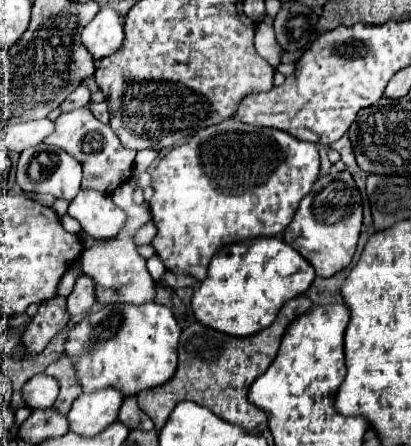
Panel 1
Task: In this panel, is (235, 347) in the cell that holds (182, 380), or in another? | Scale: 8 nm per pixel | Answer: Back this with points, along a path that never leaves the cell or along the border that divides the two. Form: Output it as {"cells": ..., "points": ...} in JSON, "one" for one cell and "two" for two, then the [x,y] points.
{"cells":"one","points":[[183,375]]}

